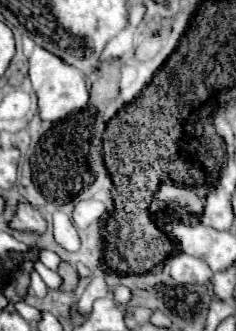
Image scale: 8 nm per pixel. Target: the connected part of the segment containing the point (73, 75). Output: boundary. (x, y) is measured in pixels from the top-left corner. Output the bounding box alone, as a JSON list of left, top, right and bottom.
[30,46,88,122]

